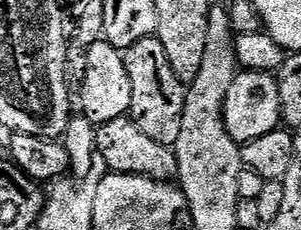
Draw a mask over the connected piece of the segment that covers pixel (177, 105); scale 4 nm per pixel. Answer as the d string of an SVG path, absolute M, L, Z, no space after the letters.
M156 36L140 40L140 44L132 44L132 48L124 51L124 57L128 76L132 80L130 121L140 128L140 132L156 140L156 144L173 148L176 140L180 140L180 120L184 120L187 83L172 72L172 63L164 52L164 44L160 44Z

